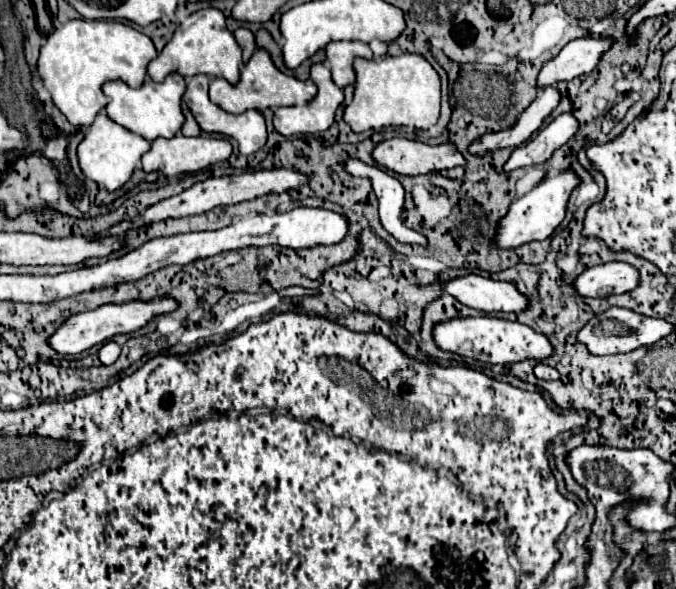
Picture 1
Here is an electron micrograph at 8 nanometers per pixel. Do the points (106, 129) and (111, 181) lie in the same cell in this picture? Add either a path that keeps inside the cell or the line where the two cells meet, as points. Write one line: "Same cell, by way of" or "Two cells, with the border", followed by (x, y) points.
Same cell, by way of (111, 155)

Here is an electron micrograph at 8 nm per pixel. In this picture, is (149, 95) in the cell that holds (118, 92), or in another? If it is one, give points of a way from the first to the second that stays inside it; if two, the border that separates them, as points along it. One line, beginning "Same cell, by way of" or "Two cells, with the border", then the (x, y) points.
Same cell, by way of (134, 97)

